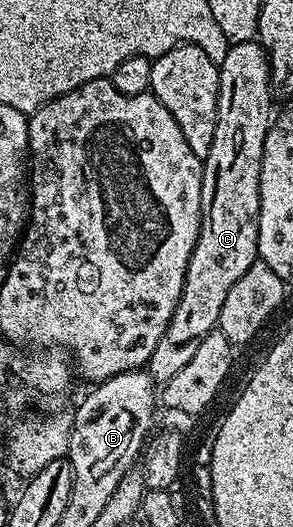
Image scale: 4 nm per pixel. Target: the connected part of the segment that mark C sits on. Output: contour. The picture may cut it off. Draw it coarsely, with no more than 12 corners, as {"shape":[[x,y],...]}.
{"shape":[[259,42],[218,65],[200,232],[146,368],[163,385],[217,330],[258,258],[272,74]]}

